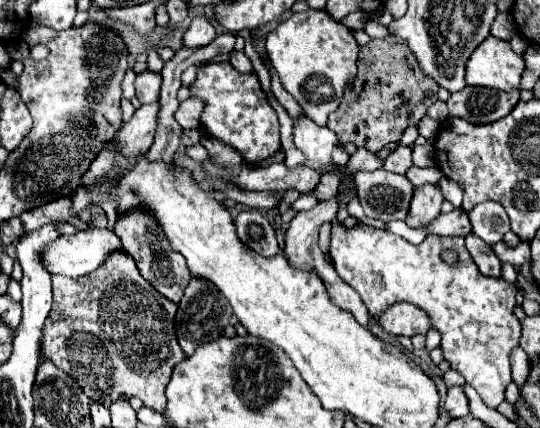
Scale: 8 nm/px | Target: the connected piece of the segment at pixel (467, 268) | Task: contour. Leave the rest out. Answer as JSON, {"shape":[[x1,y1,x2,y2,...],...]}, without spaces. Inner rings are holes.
{"shape":[[332,220,330,258,336,272,358,290,372,318,378,318,396,302,410,302,426,310,434,328,442,334,444,360,476,388,486,406,496,408,504,400,504,390,512,382,508,356,518,346,522,330,518,318,512,314,518,288,502,278,480,276,462,236,444,238,432,234,414,246,388,230,366,224,346,228,342,222],[446,248,458,252,460,262,456,266,440,260,440,252]]}

